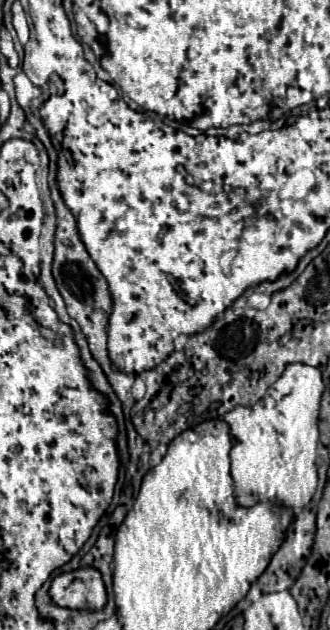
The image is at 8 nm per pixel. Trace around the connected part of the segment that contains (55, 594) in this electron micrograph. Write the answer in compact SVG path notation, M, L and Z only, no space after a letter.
M82 567L54 577L50 599L58 607L78 611L100 611L106 605L106 589L100 571Z

